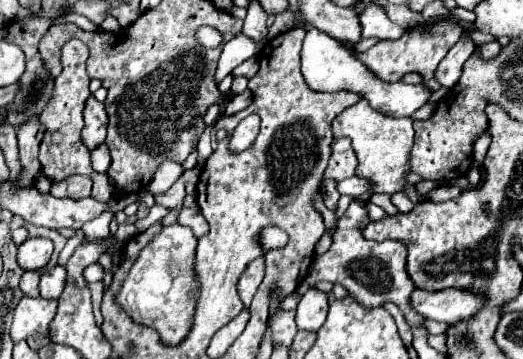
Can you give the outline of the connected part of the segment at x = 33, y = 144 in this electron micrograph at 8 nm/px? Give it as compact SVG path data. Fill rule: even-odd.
M32 115L28 121L20 123L18 131L18 149L20 149L20 161L24 163L24 177L20 179L20 187L30 187L32 181L38 177L40 173L40 161L38 161L38 147L40 141L36 139L40 121L36 115Z

